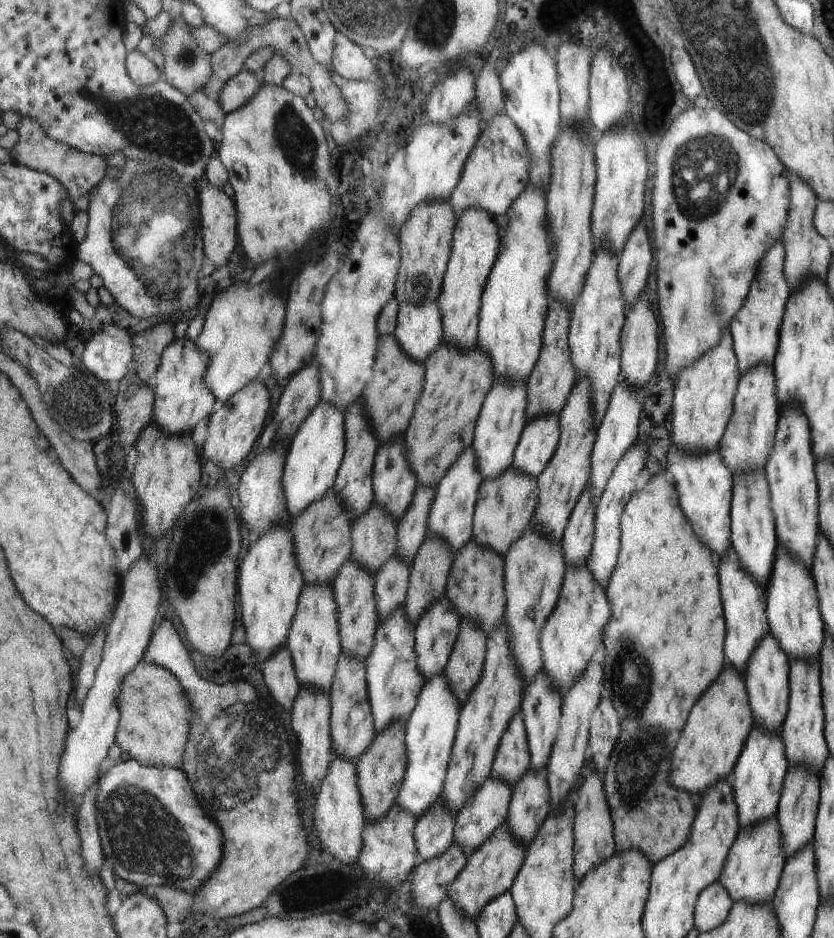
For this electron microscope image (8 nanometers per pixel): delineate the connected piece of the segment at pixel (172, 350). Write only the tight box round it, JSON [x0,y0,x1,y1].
[155,334,219,434]

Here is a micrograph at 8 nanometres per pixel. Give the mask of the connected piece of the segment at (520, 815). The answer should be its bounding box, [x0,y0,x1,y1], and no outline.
[506,767,551,842]

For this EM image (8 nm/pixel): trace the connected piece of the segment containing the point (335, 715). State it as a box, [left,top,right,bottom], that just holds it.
[330,655,377,760]

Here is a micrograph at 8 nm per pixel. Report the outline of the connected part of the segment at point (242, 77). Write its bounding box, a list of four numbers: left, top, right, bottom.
[219,65,261,114]

